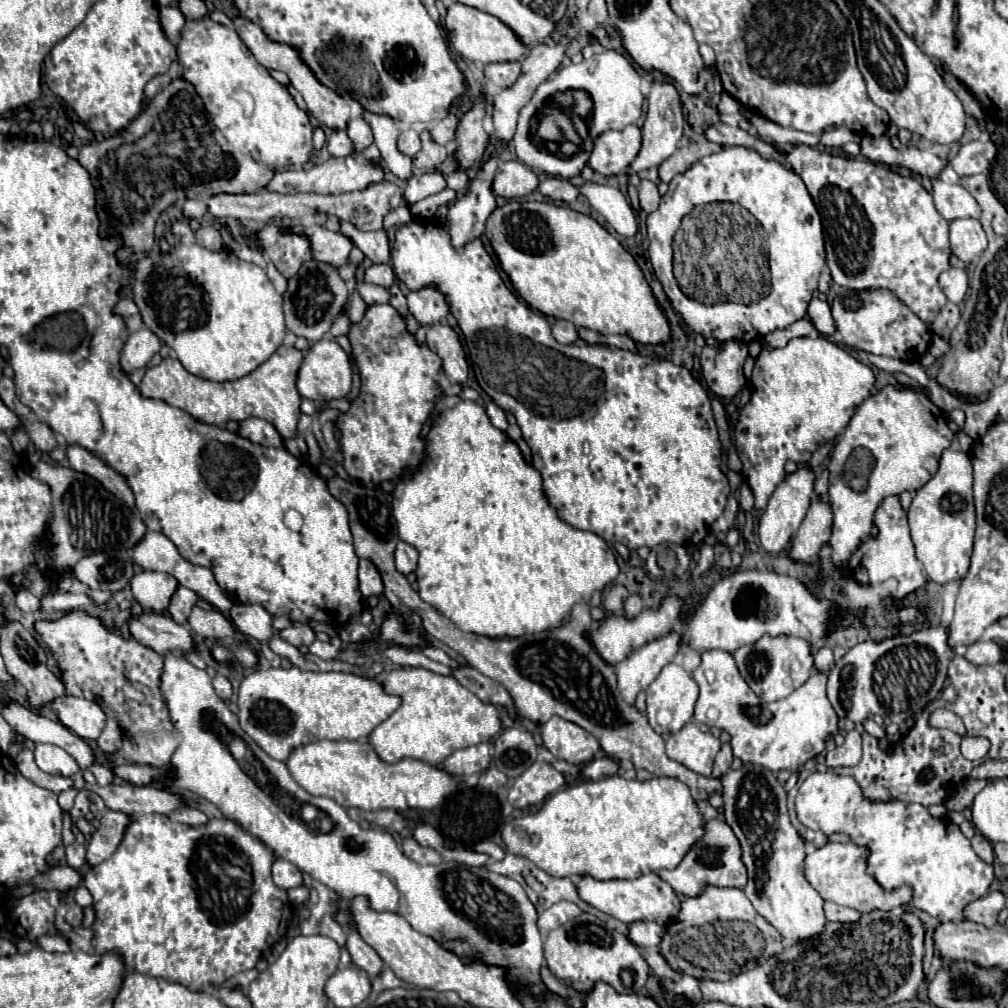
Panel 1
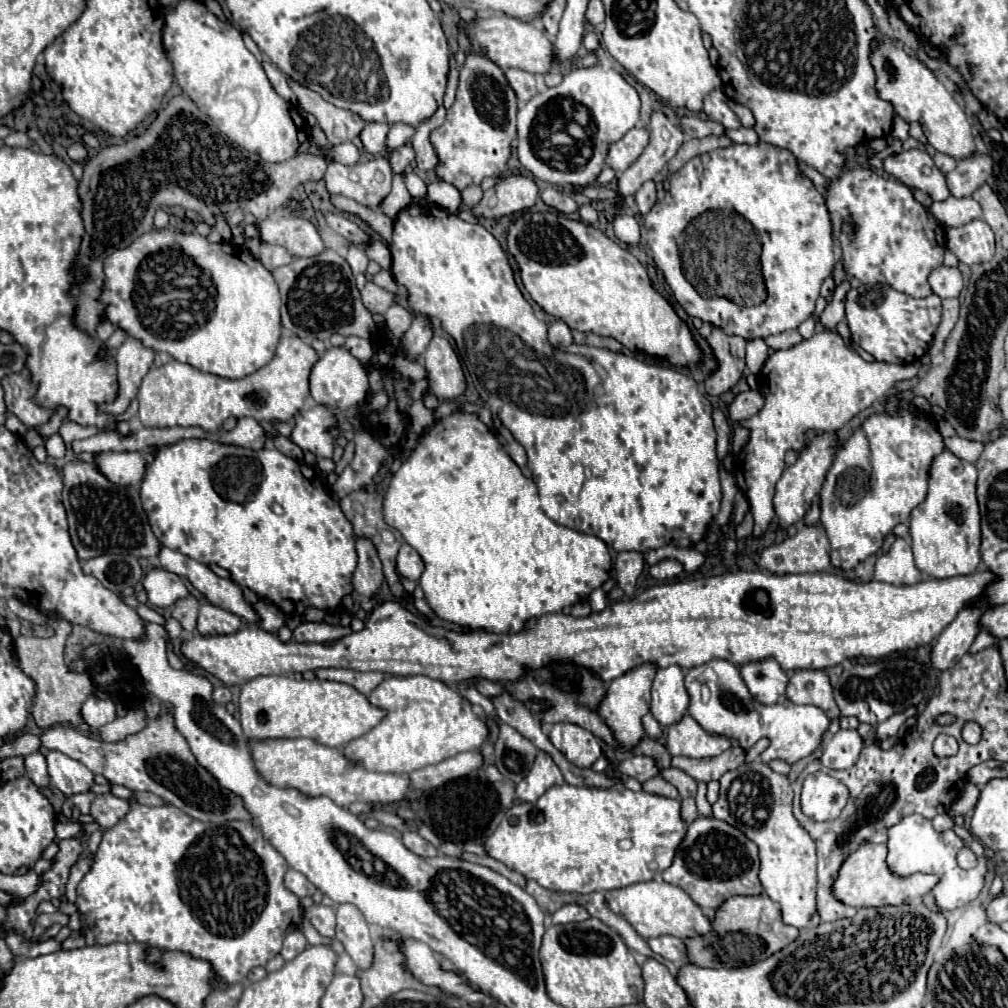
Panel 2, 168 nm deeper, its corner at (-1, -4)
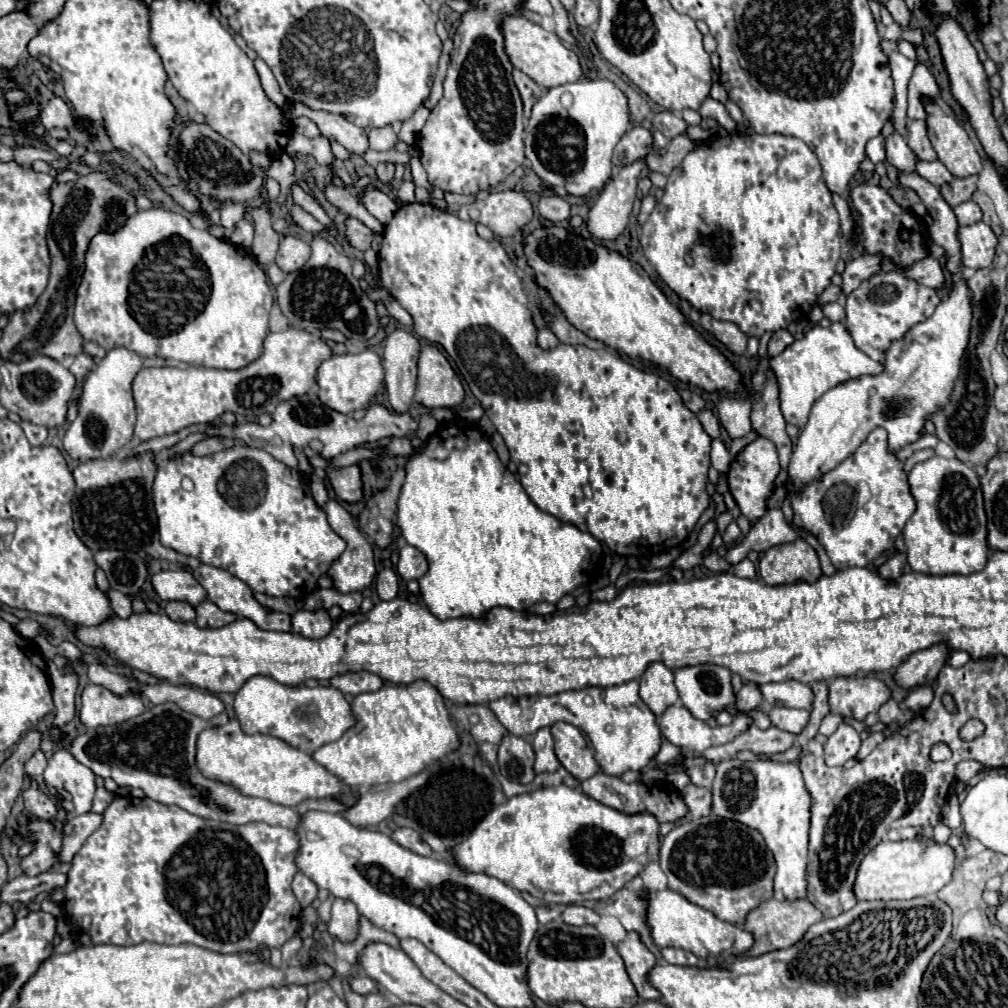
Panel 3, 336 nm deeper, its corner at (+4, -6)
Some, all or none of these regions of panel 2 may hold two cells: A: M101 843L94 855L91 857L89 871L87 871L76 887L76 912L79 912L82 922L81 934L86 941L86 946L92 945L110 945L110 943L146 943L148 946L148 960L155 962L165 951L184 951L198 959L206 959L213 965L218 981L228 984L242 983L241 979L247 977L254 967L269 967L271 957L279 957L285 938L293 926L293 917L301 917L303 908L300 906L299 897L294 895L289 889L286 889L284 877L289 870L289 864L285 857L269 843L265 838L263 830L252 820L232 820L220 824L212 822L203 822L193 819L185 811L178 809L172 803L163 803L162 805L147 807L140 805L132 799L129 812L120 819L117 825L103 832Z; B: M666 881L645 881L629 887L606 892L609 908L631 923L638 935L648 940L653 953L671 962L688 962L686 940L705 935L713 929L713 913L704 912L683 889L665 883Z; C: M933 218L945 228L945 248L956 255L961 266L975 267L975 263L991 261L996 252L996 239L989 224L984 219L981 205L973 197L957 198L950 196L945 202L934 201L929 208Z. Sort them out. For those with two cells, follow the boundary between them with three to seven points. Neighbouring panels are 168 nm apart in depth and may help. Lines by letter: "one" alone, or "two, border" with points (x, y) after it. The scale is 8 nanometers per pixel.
A: one
B: two, border (647, 939), (662, 934), (671, 934), (684, 941)
C: two, border (978, 219), (974, 218), (961, 226), (948, 226), (945, 229)

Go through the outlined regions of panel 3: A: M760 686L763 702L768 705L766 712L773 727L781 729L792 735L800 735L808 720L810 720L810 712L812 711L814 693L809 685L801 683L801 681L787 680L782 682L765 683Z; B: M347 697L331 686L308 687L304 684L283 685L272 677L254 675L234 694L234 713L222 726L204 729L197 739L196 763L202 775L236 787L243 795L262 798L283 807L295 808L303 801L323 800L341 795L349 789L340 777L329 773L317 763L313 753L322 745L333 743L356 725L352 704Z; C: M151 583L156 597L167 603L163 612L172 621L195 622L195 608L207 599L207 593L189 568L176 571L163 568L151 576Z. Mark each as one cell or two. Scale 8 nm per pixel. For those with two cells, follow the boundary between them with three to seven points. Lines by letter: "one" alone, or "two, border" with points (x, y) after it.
A: two, border (768, 707), (771, 705), (782, 705), (804, 708), (808, 711)
B: two, border (232, 715), (247, 734), (257, 732), (271, 734), (305, 750), (311, 755)
C: two, border (165, 602), (168, 600), (184, 600), (194, 608)

